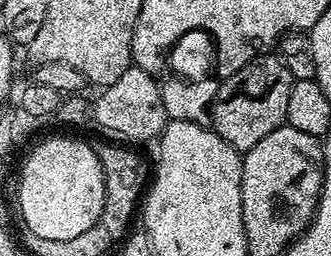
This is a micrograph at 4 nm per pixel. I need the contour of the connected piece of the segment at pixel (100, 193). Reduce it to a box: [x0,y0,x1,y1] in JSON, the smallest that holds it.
[17,136,105,240]

